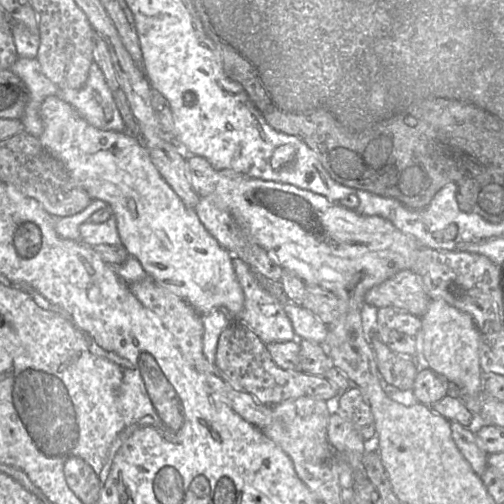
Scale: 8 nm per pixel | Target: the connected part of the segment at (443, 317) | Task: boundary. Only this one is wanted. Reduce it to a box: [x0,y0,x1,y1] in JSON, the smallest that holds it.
[414,299,485,394]

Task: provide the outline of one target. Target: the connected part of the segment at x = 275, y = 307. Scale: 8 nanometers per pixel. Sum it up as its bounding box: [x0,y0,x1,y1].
[233,259,298,344]

